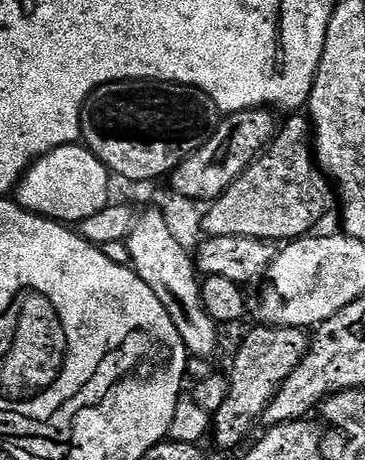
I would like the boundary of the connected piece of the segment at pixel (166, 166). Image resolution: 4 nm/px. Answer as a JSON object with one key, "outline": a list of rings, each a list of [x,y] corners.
{"outline":[[[111,82],[99,86],[80,110],[82,142],[115,177],[117,174],[128,182],[152,182],[163,174],[171,175],[183,158],[189,158],[203,145],[204,106],[212,106],[210,96],[193,86],[180,86],[176,82]]]}

